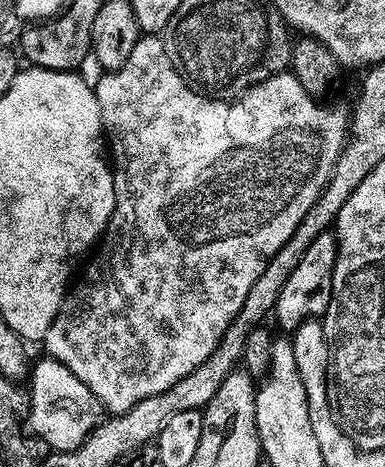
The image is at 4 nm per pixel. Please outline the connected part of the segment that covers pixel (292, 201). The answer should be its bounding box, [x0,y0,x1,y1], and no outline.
[43,34,347,416]

